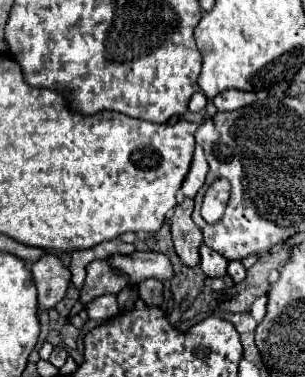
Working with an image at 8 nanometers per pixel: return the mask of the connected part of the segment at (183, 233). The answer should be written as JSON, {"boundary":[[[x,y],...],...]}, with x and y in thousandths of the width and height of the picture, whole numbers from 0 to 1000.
{"boundary":[[[610,525],[597,541],[570,552],[570,568],[557,578],[570,663],[610,706],[643,706],[656,695],[649,658],[662,653],[662,615],[630,584],[630,552],[636,531]]]}

